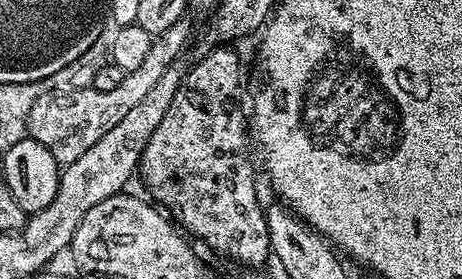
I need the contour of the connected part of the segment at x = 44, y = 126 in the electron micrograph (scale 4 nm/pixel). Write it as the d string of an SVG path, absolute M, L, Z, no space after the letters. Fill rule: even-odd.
M188 16L181 17L177 23L167 27L167 31L160 33L159 39L152 42L149 52L144 56L143 63L126 72L123 83L119 83L119 87L112 91L99 93L92 87L72 88L66 93L55 91L36 97L27 114L28 136L43 143L47 151L55 155L58 166L75 163L75 159L79 159L83 151L99 143L99 139L103 139L103 135L107 135L107 131L111 131L111 127L115 127L119 119L124 119L145 98L147 91L151 91L151 87L159 83L159 75L163 75L163 71L167 71L167 67L178 60L177 56L184 51L189 39L189 20Z

